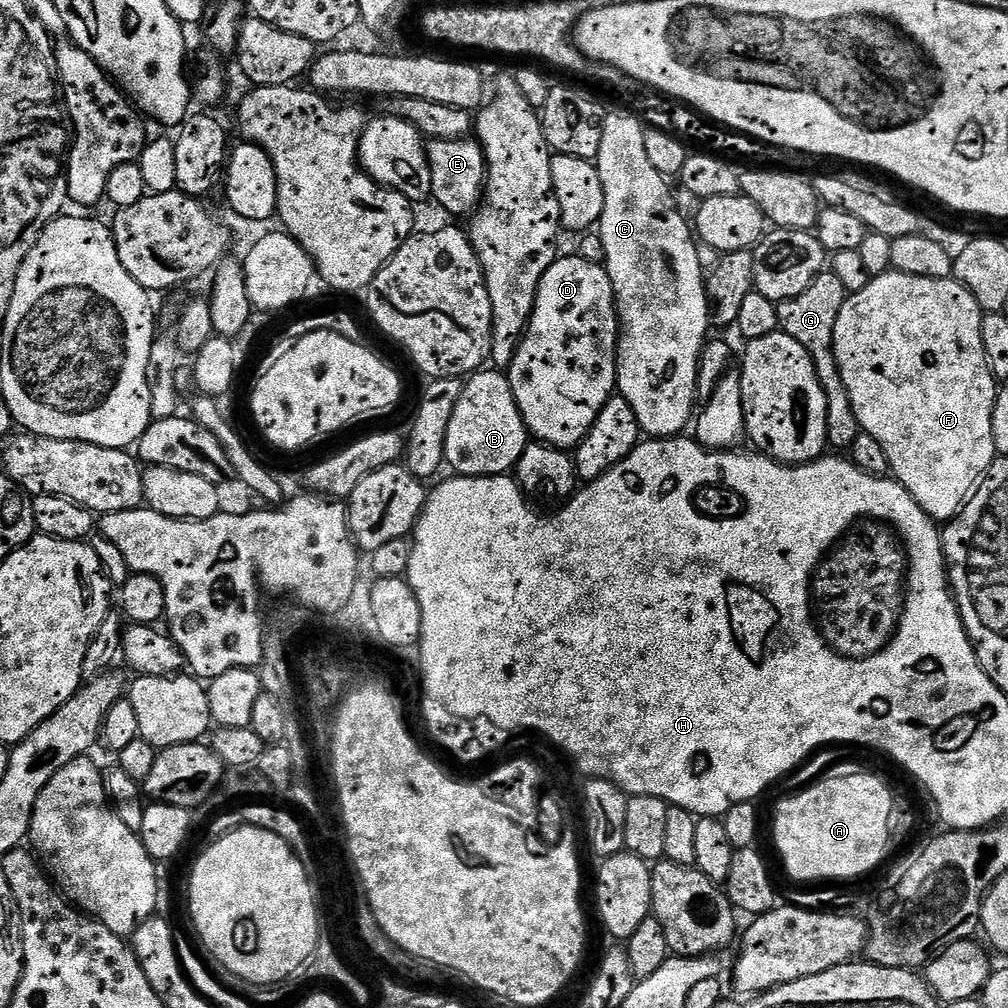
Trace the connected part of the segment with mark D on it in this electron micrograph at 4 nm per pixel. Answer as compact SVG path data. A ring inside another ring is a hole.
M579 254L561 255L542 274L528 328L506 375L518 410L529 433L539 443L574 450L586 438L602 406L617 391L616 342L620 339L620 322L616 315L616 295L603 264L586 262Z

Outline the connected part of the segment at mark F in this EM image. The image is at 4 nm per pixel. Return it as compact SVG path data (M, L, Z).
M889 270L881 276L871 277L866 290L851 293L842 306L842 314L838 314L838 323L834 325L834 354L838 362L838 370L842 374L842 382L846 386L846 394L850 398L850 406L858 418L861 429L870 438L874 438L882 445L882 451L888 459L891 475L902 487L909 492L922 506L922 510L937 522L953 520L960 513L961 508L968 503L969 496L976 491L981 480L988 475L988 468L998 453L994 446L992 433L992 411L998 391L998 381L992 375L986 350L982 346L982 322L978 302L970 294L970 290L963 288L954 278L951 280L935 280L934 278L918 278L914 274L902 274Z

